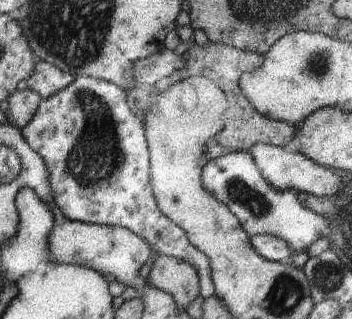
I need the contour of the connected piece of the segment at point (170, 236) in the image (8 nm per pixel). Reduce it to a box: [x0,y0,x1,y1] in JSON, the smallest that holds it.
[22,76,213,298]

